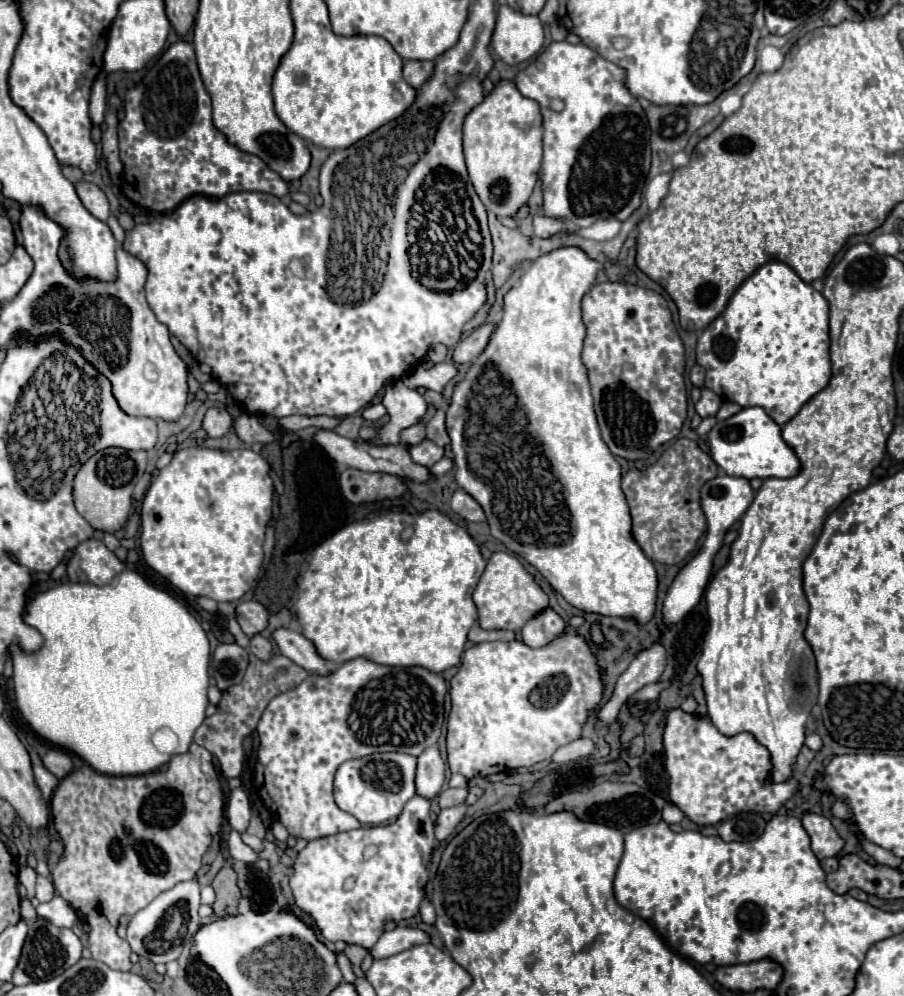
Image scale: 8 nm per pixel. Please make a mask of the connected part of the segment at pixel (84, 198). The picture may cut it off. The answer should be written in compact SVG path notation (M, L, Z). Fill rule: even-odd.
M82 181L82 183L76 185L76 193L78 193L82 205L84 205L96 219L108 221L108 217L110 217L110 205L108 205L108 199L106 199L104 191L102 191L98 185Z

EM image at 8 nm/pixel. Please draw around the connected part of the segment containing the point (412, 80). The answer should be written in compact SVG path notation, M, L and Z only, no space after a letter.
M404 61L404 79L410 87L418 89L434 69L434 61Z

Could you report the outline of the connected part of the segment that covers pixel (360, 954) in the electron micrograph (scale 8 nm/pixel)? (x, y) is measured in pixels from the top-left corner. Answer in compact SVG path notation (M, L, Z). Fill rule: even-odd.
M346 945L344 953L348 955L348 959L350 959L352 965L360 965L362 959L364 959L364 955L366 955L368 951L366 951L364 947L360 947L360 945Z

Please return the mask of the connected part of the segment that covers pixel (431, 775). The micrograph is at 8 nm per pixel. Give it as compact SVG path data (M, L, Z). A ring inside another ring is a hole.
M438 745L422 751L422 755L418 757L418 771L416 771L416 793L428 799L438 795L444 783L444 771L446 765Z

